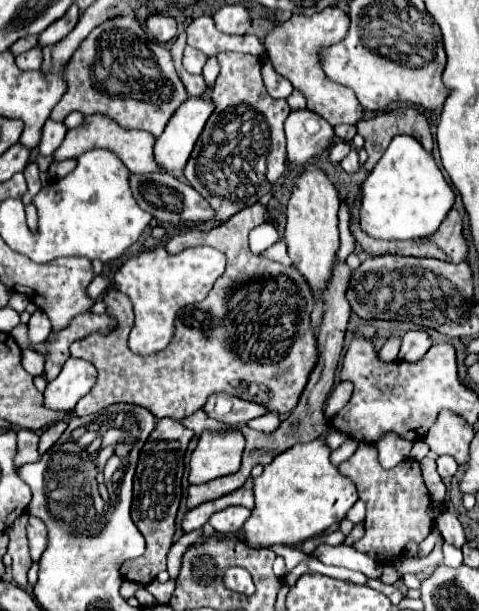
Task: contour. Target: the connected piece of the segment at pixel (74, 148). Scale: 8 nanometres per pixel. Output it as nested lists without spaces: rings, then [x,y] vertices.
[[[94,114],[94,116],[84,116],[84,122],[78,128],[68,130],[64,142],[54,152],[54,156],[56,160],[68,160],[68,158],[78,158],[80,154],[94,148],[106,148],[116,152],[130,172],[160,172],[160,166],[156,166],[154,160],[154,150],[152,150],[154,142],[156,138],[144,130],[124,130],[110,118],[104,118],[102,114]]]

